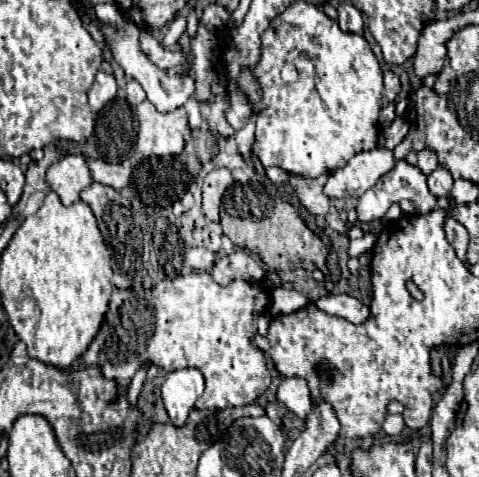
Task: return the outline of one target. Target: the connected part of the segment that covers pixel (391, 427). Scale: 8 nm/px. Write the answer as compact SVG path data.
M387 415L385 423L383 423L383 431L387 435L399 435L403 427L405 427L405 423L403 423L401 415Z

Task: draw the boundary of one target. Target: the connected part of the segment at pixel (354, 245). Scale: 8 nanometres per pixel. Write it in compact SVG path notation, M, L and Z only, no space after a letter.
M367 233L363 239L351 239L347 255L349 257L361 257L363 251L367 251L367 249L373 247L373 243L375 243L375 235L373 233Z

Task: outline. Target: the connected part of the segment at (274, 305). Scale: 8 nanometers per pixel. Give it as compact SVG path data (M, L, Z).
M273 289L271 293L271 307L269 313L271 317L279 317L279 315L289 315L295 313L299 309L303 309L307 305L307 297L303 297L301 293L293 291L293 289Z

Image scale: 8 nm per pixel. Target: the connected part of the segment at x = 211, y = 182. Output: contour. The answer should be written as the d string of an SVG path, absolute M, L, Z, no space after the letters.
M219 167L207 173L205 183L203 183L203 213L213 219L219 221L219 205L221 205L221 197L225 193L225 189L233 183L233 175L229 169Z

